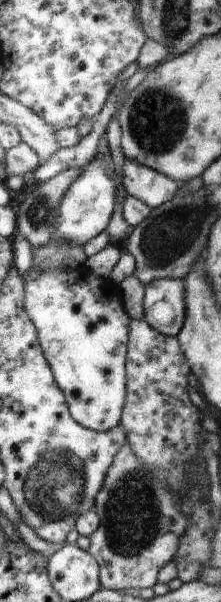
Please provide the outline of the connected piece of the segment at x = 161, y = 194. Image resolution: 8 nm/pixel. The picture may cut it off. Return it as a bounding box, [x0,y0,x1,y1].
[119,157,180,208]

